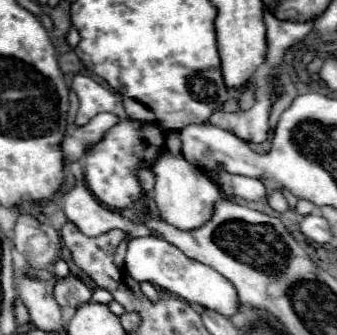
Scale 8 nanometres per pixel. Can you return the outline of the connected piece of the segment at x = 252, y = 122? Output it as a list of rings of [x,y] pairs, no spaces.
[[[265,84],[257,90],[257,102],[253,104],[251,110],[235,112],[235,114],[227,114],[219,110],[211,116],[211,124],[229,130],[231,134],[235,134],[245,142],[261,144],[269,136],[269,108],[273,100],[275,100],[273,90],[269,84]]]

